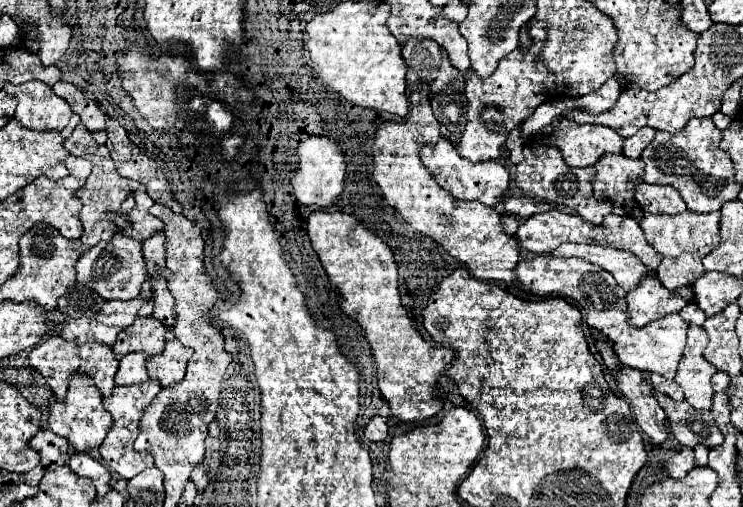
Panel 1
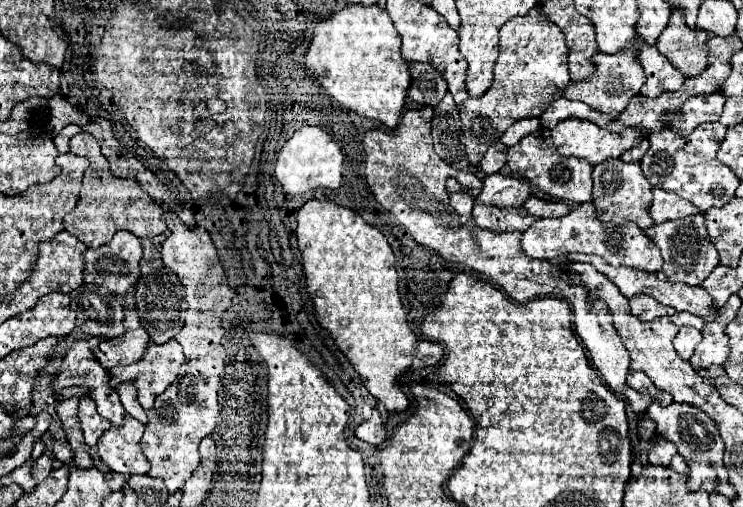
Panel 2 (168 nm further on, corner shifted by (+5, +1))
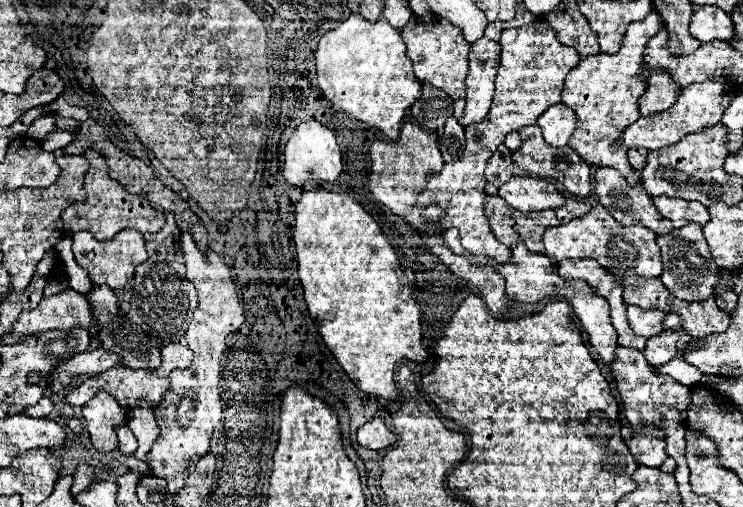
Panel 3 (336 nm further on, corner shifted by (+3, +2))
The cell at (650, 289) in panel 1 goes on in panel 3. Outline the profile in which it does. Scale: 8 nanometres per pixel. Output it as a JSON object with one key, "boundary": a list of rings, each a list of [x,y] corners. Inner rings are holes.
{"boundary":[[[627,306],[627,320],[629,326],[637,336],[651,338],[663,330],[663,320],[667,318],[667,312],[659,308],[649,308],[643,310],[639,306]]]}

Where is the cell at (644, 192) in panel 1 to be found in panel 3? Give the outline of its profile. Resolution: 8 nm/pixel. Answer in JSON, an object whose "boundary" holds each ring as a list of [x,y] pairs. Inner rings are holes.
{"boundary":[[[657,196],[653,198],[655,208],[673,222],[675,228],[685,226],[687,222],[697,222],[697,224],[705,224],[709,220],[709,212],[701,202],[689,202],[689,200],[681,200],[681,198],[669,198],[669,196]]]}

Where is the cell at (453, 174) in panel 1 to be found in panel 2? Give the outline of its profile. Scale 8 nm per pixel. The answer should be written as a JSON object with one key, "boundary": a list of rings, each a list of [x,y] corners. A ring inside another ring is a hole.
{"boundary":[[[493,173],[485,177],[485,189],[475,199],[475,203],[495,205],[495,207],[521,207],[523,201],[531,197],[531,185],[519,177],[509,177]]]}

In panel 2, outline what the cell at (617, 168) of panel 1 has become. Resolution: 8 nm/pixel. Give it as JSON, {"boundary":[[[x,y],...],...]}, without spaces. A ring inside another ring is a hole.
{"boundary":[[[611,159],[593,167],[593,203],[597,205],[599,219],[605,223],[635,223],[641,229],[649,229],[655,223],[649,215],[651,189],[653,187],[643,177],[639,163],[623,163],[621,159]]]}

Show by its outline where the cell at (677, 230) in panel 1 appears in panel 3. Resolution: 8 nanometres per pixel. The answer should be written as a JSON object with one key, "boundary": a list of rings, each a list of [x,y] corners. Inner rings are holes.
{"boundary":[[[689,222],[683,228],[677,228],[665,236],[659,236],[657,244],[659,244],[661,256],[663,256],[663,274],[659,278],[675,298],[705,300],[705,298],[713,296],[713,284],[717,284],[719,266],[715,264],[709,248],[707,248],[707,242],[705,242],[705,236],[703,236],[699,224]]]}

